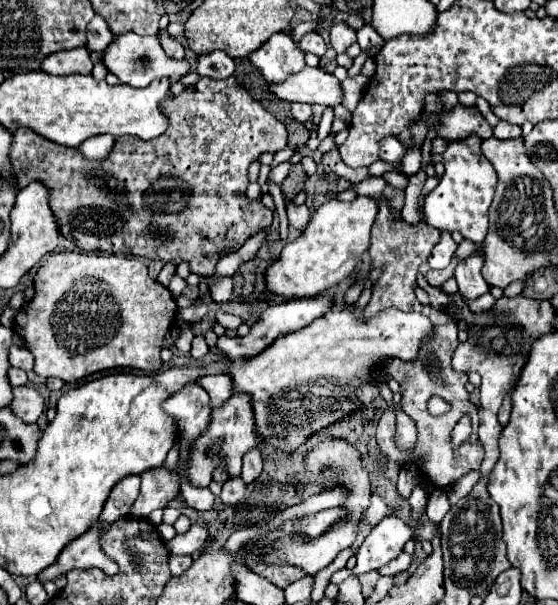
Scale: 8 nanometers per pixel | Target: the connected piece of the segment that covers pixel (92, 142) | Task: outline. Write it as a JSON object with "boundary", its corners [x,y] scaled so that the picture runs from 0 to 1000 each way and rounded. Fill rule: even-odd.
{"boundary":[[[170,223],[159,226],[152,236],[145,236],[138,246],[159,266],[188,266],[203,250],[203,240],[206,240],[203,223]]]}

